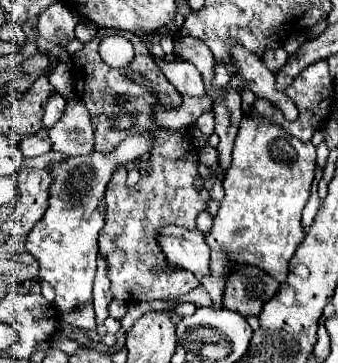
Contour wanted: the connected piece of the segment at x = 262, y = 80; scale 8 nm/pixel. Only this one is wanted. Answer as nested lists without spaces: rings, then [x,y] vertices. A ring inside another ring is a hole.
[[[231,46],[231,58],[235,58],[237,74],[243,78],[245,86],[255,96],[269,100],[275,108],[279,108],[283,112],[285,120],[293,122],[299,118],[297,106],[291,102],[291,98],[285,96],[285,92],[279,92],[275,88],[273,72],[269,72],[267,66],[263,66],[263,60],[257,58],[257,54],[243,50],[243,46]]]

